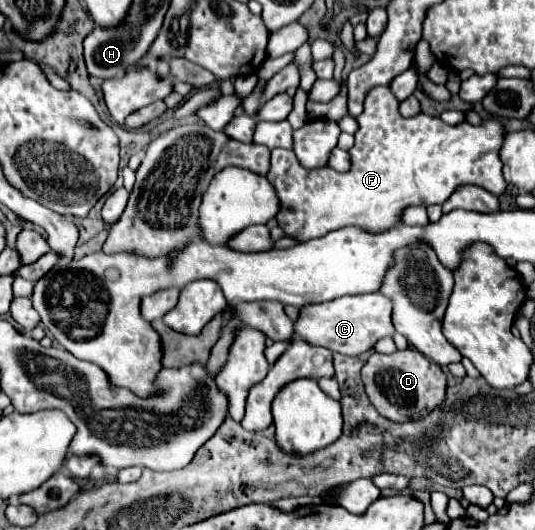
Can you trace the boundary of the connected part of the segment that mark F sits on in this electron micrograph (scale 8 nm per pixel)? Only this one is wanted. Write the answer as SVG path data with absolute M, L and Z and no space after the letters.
M373 87L373 89L367 93L363 105L365 105L365 109L363 109L363 113L357 117L359 131L355 133L355 145L353 145L353 149L349 151L349 153L351 153L351 171L347 171L347 173L337 173L337 171L333 171L331 167L307 171L307 169L303 169L303 167L299 165L299 161L297 161L297 157L295 157L293 151L287 151L287 149L273 149L273 151L271 151L271 167L269 167L269 171L267 171L265 177L267 177L269 183L275 187L277 195L279 195L279 199L281 199L281 211L277 213L277 223L279 223L279 227L287 233L287 237L293 237L293 239L297 239L297 241L307 241L307 239L323 237L323 235L327 235L329 231L335 231L335 229L341 229L341 227L351 227L351 225L363 227L363 229L367 229L367 231L387 231L387 229L393 229L393 227L399 225L403 209L407 209L407 207L411 207L411 205L423 205L423 207L441 205L441 203L445 203L445 201L449 199L449 195L451 195L457 187L461 187L461 185L477 185L477 187L483 187L483 189L491 191L493 195L501 195L501 193L505 191L507 183L505 183L505 179L503 179L503 173L501 173L503 163L501 163L501 159L499 159L499 149L501 149L501 145L503 145L505 127L503 127L503 123L501 123L499 119L487 117L487 119L483 119L479 125L469 125L467 121L463 121L463 123L459 123L459 125L447 125L447 123L443 123L439 117L431 117L431 115L425 115L425 113L419 113L419 115L415 115L415 117L405 119L405 117L399 115L399 101L395 99L395 95L393 95L387 87Z

